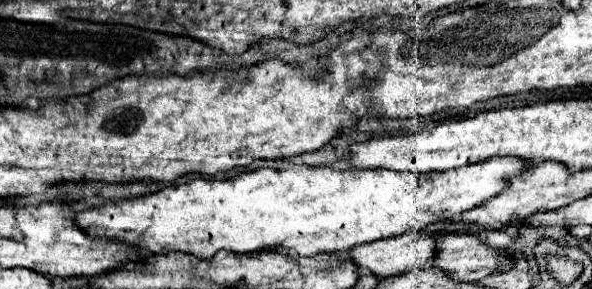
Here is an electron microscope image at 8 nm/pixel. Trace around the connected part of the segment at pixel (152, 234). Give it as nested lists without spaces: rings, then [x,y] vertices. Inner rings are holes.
[[[491,157],[477,165],[423,175],[391,169],[335,169],[315,165],[289,165],[287,169],[261,167],[227,181],[193,179],[185,185],[165,187],[159,193],[81,211],[77,225],[91,235],[127,241],[135,247],[141,245],[141,249],[151,253],[185,251],[199,259],[211,259],[221,249],[233,253],[255,253],[271,247],[285,247],[295,249],[299,255],[317,255],[325,251],[353,249],[361,243],[397,237],[405,231],[421,231],[433,223],[457,219],[461,213],[501,193],[501,189],[509,185],[509,177],[517,177],[517,173],[525,173],[525,169],[531,167],[533,165],[529,165],[529,161],[517,161],[517,157]]]

